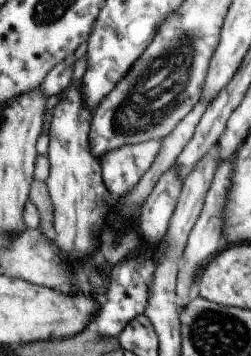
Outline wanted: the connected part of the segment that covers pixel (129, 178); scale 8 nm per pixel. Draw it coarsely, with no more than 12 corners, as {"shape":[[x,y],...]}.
{"shape":[[150,140],[99,158],[105,184],[123,198],[139,184],[159,150]]}

